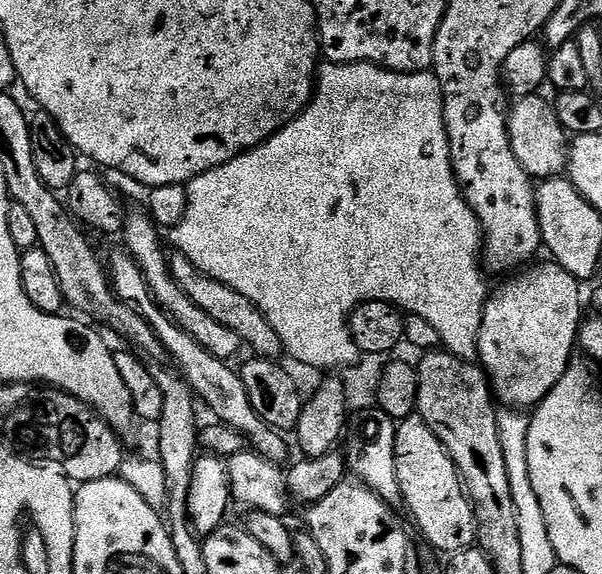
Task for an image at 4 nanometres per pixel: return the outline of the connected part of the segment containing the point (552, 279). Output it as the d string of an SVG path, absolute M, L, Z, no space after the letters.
M545 262L539 268L531 267L531 272L523 271L523 276L515 275L498 293L491 295L482 312L482 325L478 339L478 360L484 369L488 383L499 405L510 410L533 409L560 382L572 363L570 355L576 352L578 329L584 319L582 296L578 293L580 282L559 264Z

